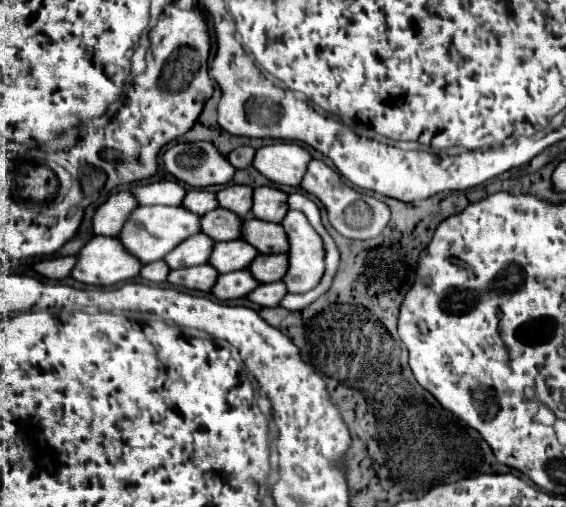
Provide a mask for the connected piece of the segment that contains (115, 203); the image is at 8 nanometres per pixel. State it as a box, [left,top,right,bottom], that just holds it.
[94,192,138,236]

